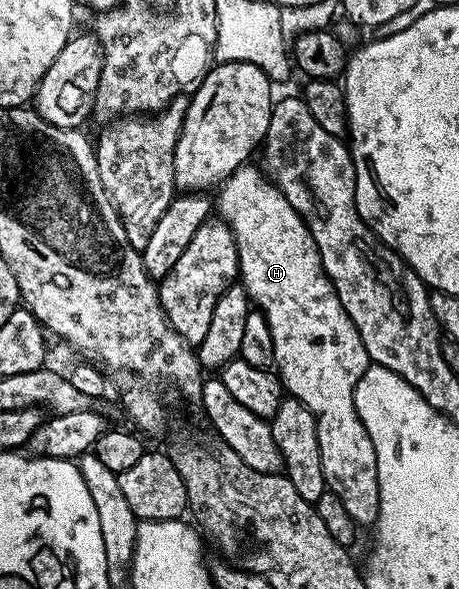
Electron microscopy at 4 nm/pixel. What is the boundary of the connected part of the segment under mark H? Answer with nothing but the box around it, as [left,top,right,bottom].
[215,163,377,527]

